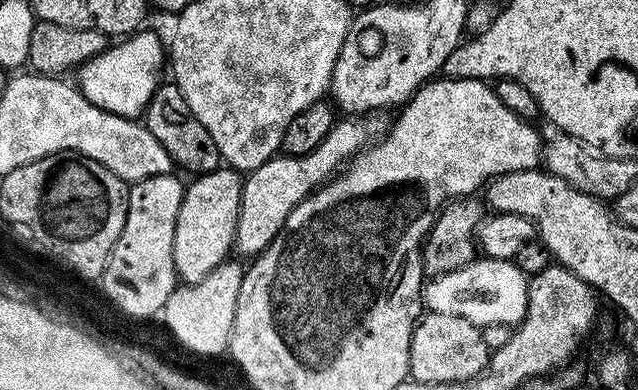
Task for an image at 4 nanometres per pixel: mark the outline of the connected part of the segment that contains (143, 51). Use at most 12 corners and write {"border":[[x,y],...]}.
{"border":[[143,29],[80,67],[77,86],[136,120],[161,85],[165,45]]}

